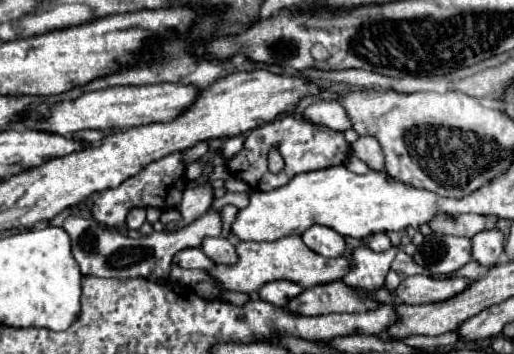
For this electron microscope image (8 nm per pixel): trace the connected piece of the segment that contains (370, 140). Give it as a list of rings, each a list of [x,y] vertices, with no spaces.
[[[359,137],[350,145],[352,155],[363,159],[368,167],[383,171],[385,169],[385,161],[383,161],[383,151],[381,145],[377,143],[375,137]]]

